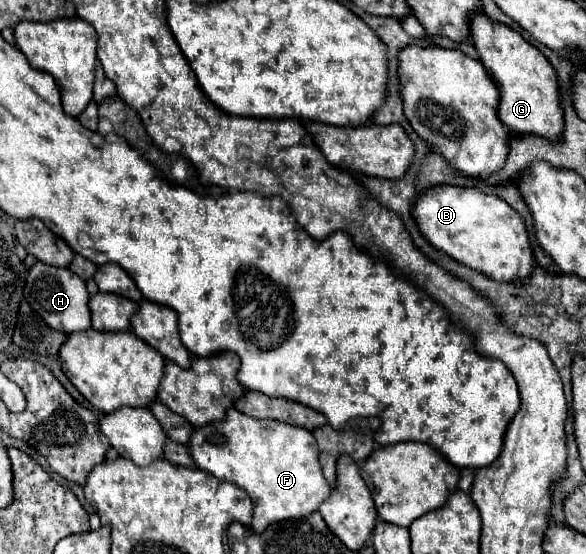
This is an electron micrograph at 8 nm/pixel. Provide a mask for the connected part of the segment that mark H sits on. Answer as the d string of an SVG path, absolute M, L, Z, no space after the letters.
M37 262L25 282L25 300L31 308L53 328L65 334L85 332L91 328L91 310L89 310L89 292L85 282L75 276L69 268L57 268L43 262Z

